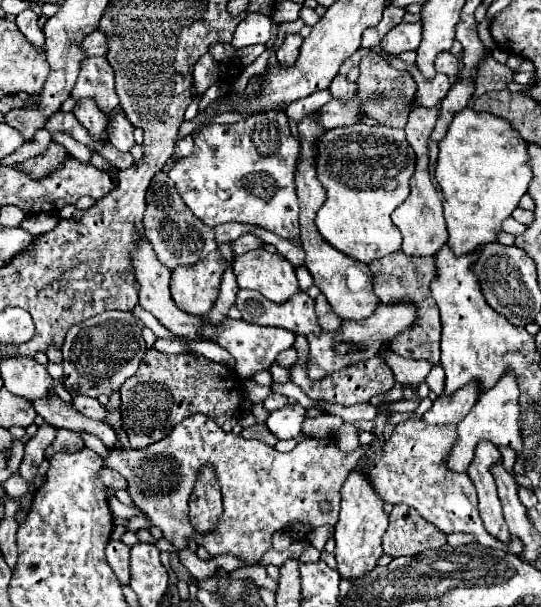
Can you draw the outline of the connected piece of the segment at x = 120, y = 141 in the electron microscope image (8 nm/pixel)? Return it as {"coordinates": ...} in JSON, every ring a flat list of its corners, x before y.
{"coordinates":[[124,115,114,117,114,121,112,121,110,127,112,127,112,129,110,129,110,133,108,133,108,139,110,139,110,143,112,143,116,149,120,149,122,153,126,153,126,151,130,151,130,149,136,145,134,135,132,135,132,123,130,123]]}

